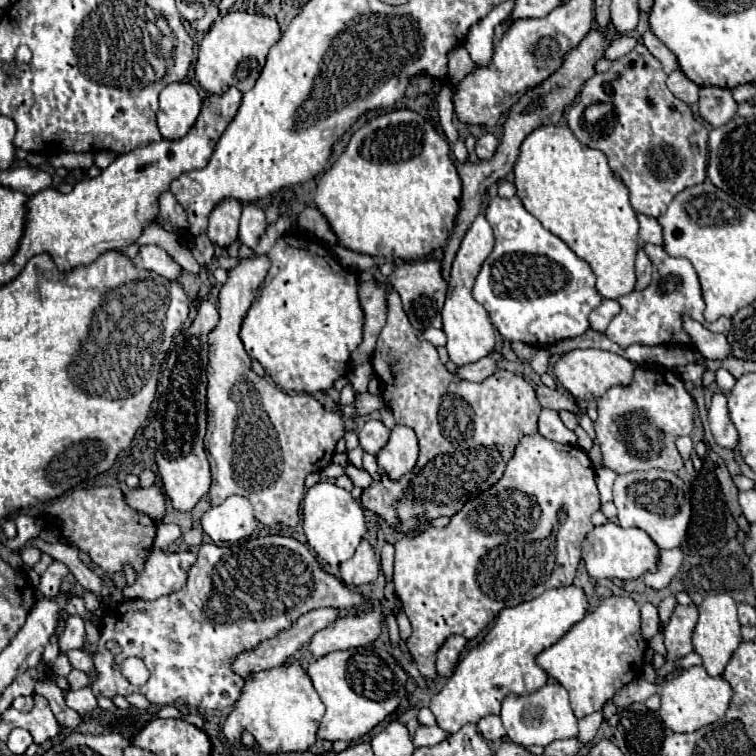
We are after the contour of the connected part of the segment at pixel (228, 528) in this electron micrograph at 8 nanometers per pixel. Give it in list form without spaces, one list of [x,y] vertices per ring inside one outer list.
[[[229,496],[223,504],[209,508],[201,524],[215,544],[249,538],[259,526],[251,502],[241,496]]]

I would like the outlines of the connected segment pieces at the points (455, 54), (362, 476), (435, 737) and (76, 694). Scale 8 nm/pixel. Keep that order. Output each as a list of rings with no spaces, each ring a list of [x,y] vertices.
[[[463,46],[455,48],[449,54],[449,80],[453,84],[461,82],[461,78],[465,78],[465,74],[471,74],[473,70],[475,70],[475,62],[471,60],[471,56]]]
[[[349,466],[345,474],[347,474],[347,476],[353,480],[353,484],[355,484],[355,486],[369,488],[369,486],[373,484],[373,478],[371,478],[371,476],[369,476],[365,470],[359,470],[359,468],[355,468],[355,466]]]
[[[419,726],[415,736],[413,736],[413,746],[421,748],[421,746],[435,746],[439,742],[443,742],[449,734],[445,734],[445,730],[441,730],[439,726]]]
[[[89,686],[79,688],[79,690],[69,690],[65,694],[65,702],[67,702],[69,708],[73,708],[79,714],[83,714],[85,718],[89,718],[91,712],[97,708],[95,694],[93,694],[93,690]]]

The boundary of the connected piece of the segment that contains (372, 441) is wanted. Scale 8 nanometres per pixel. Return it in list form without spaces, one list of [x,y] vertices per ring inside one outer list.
[[[371,418],[359,430],[359,445],[365,452],[369,452],[369,454],[377,454],[387,444],[389,434],[391,434],[391,430],[385,428],[385,424],[381,420]]]

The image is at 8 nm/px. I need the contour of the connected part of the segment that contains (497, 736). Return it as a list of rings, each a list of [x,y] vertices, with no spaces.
[[[485,716],[477,726],[479,726],[479,732],[485,736],[485,740],[489,740],[491,744],[497,744],[505,738],[505,728],[501,726],[499,716]]]

